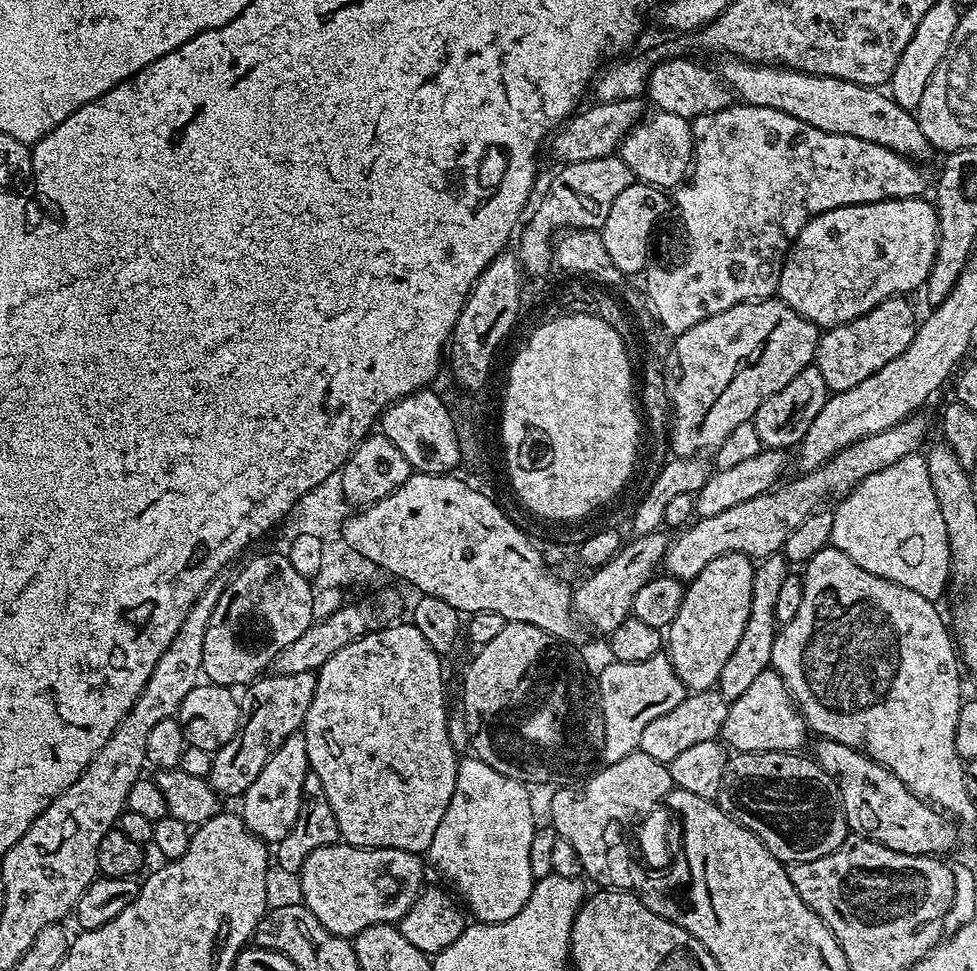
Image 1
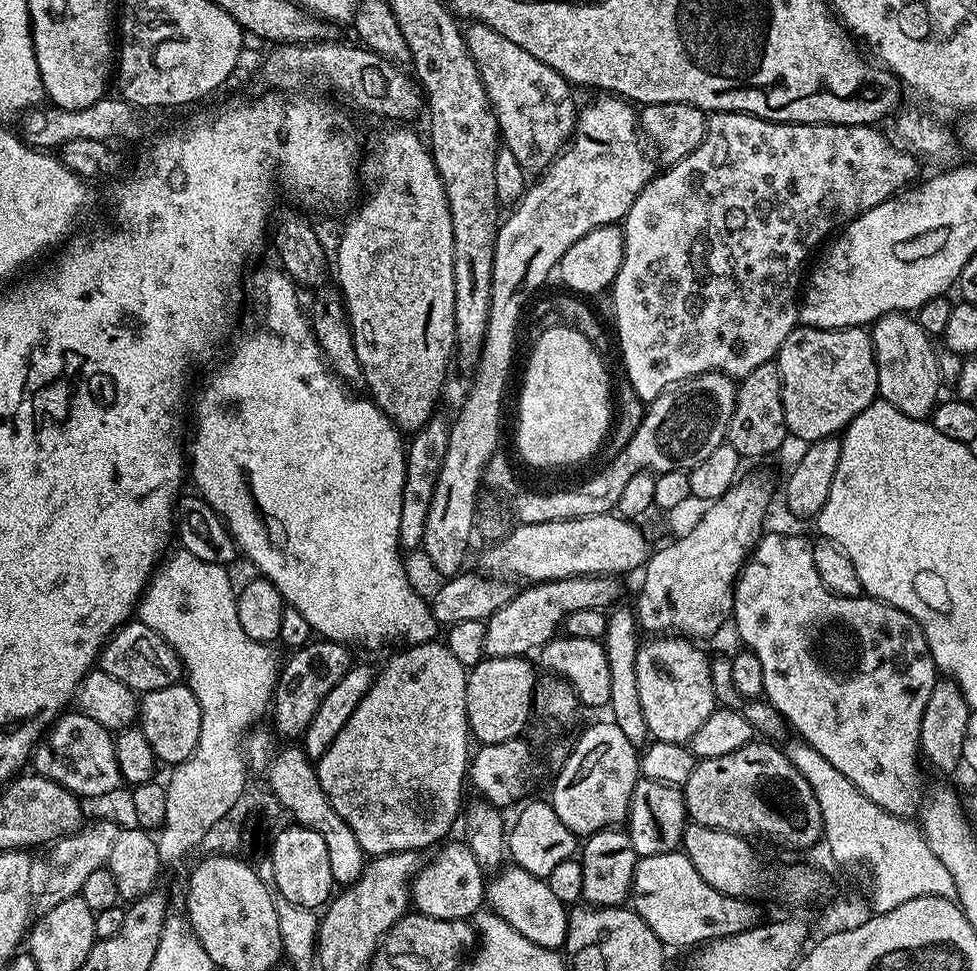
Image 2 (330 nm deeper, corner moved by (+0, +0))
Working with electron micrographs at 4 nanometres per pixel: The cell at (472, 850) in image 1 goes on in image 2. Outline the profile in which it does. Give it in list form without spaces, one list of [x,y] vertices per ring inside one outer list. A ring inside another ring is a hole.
[[[515,866],[501,867],[498,874],[493,875],[486,884],[486,904],[491,911],[496,912],[522,938],[530,938],[543,948],[560,950],[564,947],[564,939],[568,933],[569,909],[550,890],[547,879],[530,874]]]

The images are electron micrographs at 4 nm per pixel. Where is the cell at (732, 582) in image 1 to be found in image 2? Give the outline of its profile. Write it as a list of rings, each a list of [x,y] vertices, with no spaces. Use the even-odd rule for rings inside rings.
[[[660,634],[655,638],[648,638],[643,641],[636,655],[636,673],[638,674],[638,698],[642,701],[642,714],[646,714],[646,726],[648,734],[652,740],[661,740],[662,742],[674,742],[675,744],[688,744],[691,741],[694,730],[698,730],[698,726],[702,726],[702,722],[706,722],[706,718],[710,718],[710,714],[718,707],[718,701],[714,694],[714,686],[712,685],[712,661],[709,653],[704,653],[699,643],[693,642],[691,639],[685,638],[679,634]]]

